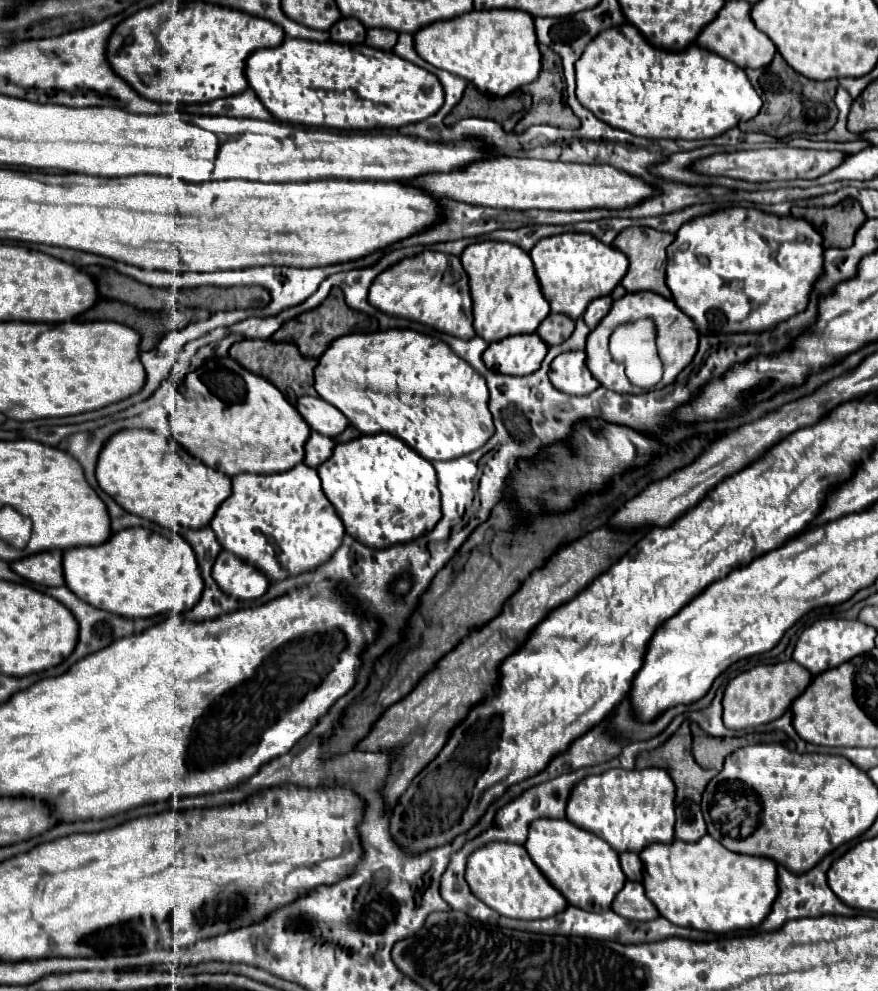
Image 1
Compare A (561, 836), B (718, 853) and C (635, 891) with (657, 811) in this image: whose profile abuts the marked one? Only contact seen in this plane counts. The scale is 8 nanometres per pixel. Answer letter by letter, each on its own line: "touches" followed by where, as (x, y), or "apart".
A: touches (593, 833)
B: touches (656, 843)
C: apart

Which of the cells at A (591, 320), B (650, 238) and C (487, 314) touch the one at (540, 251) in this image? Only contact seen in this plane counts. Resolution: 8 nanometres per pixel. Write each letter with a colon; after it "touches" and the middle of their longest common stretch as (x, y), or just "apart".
A: touches (593, 299)
B: touches (626, 258)
C: touches (539, 282)

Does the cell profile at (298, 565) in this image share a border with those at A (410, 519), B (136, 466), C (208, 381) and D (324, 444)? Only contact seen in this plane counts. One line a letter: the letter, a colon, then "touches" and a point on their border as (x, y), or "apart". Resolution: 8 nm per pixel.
A: touches (330, 502)
B: touches (222, 503)
C: touches (267, 474)
D: touches (309, 467)

